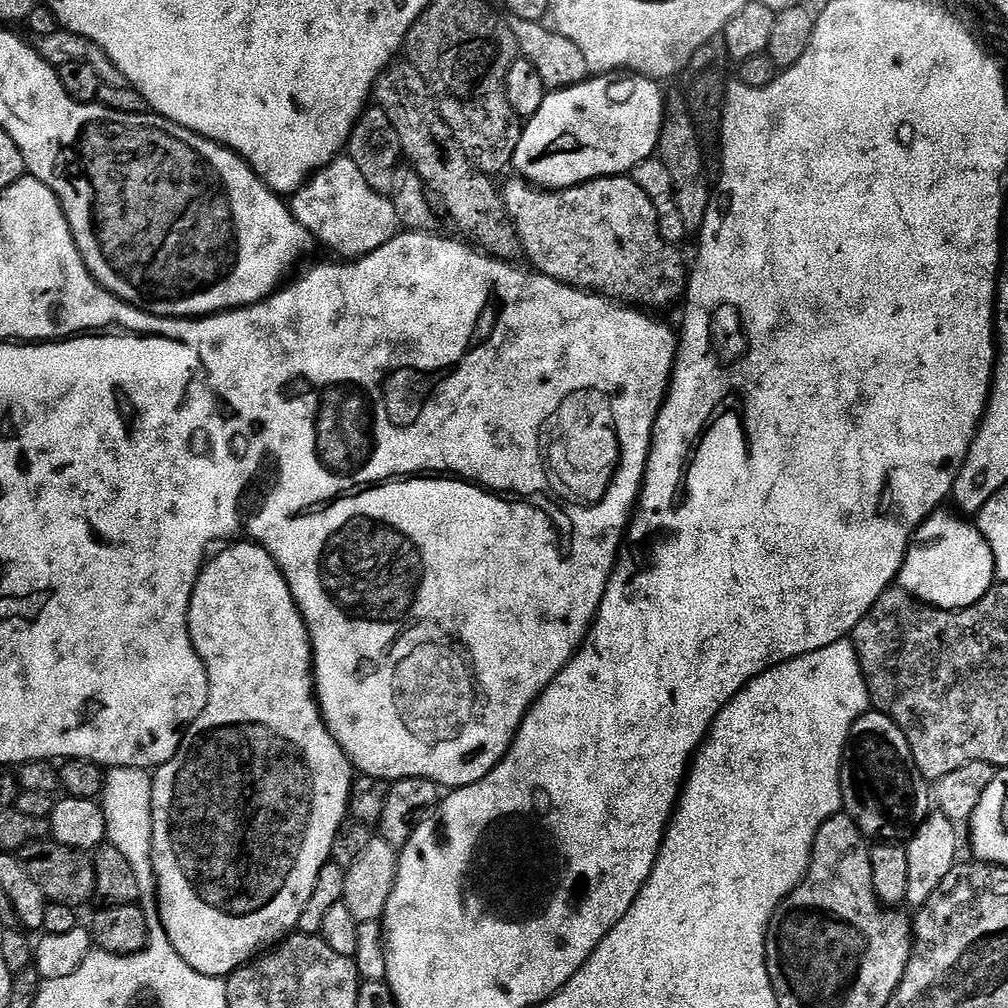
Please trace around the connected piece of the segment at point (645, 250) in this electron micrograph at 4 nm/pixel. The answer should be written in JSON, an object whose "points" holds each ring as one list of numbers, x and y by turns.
{"points":[[631,175,622,176,603,176,597,180,587,180,584,184,579,184,573,188,557,188,555,190,545,190,535,187,523,178,515,178,516,180,508,180,502,184,502,195,504,197,504,208,508,212,508,217,512,220,514,230,520,239,520,247,523,255,528,255,528,260,533,269,541,276,549,276,558,282,568,284,571,288,579,288,582,292,590,292,597,296,605,296,607,300,613,302,623,302,628,306,643,306,648,310,656,310,652,308,660,308,663,304,672,304,676,299,685,295,688,286,688,277,690,268,684,265,684,260,680,257,680,248,674,244,668,244,662,238,660,233,660,219,654,210,654,202,650,202,650,198,646,198,646,192,642,190,642,186,638,186,638,182,634,182]]}

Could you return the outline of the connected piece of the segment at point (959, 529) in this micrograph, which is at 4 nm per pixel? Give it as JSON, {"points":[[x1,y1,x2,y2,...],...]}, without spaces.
{"points":[[944,511,933,512,928,521,913,536,904,564,900,567,898,587,911,594,915,600,929,604,932,608,941,608,947,612,961,612,963,608,977,604,997,583,994,554,975,523,967,524,964,521,967,519,955,511,952,511,953,513]]}

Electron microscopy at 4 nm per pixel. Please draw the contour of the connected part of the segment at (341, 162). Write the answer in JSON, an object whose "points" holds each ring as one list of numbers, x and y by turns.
{"points":[[341,154,324,168,321,168,308,183,303,184,298,191,291,193,290,209,292,217,312,236,313,241,325,244,332,252,337,252,337,257,347,258,349,261,359,260,362,256,369,256,374,250,386,246,393,236,397,235,398,225,394,206,391,199,383,193,376,192,362,178,362,170,354,166,354,162,347,154]]}

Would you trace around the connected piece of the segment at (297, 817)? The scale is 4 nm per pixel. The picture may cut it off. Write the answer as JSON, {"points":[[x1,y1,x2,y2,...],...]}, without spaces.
{"points":[[247,543,232,544,229,548,222,549,200,570,188,607,188,633,198,658,202,658,208,672,206,710,202,710,202,714,198,714,196,721,186,729,174,758,155,769,152,776,152,861,156,871,160,921,174,950,178,950,178,954,194,970,202,975,219,978,231,976,261,950,271,949,297,931,302,910,306,910,306,902,310,902,310,894,314,894,314,882,318,882,322,866,331,861,336,835,349,819,348,799,354,779,351,762,338,746,338,742,334,742,330,730,324,724,324,717,320,714,312,670,312,639,308,637,308,627,304,624,300,607,296,605,290,586,272,555,261,544]]}

